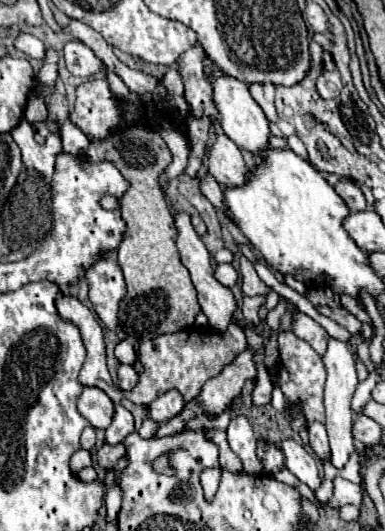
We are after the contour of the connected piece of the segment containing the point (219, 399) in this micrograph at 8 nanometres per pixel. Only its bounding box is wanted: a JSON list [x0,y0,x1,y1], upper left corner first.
[156,351,256,437]

